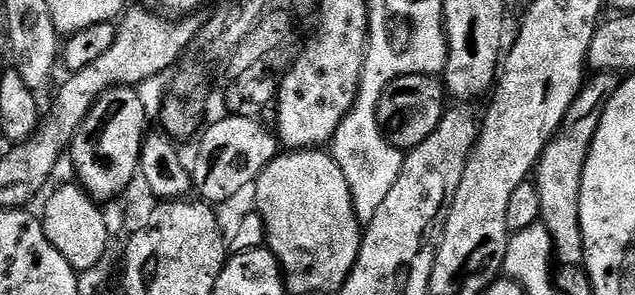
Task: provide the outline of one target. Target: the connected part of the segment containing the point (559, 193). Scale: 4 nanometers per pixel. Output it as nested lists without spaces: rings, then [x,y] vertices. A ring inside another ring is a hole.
[[[584,87],[581,90],[579,97],[569,108],[562,128],[544,148],[544,153],[540,156],[540,163],[534,170],[534,186],[540,194],[542,223],[544,219],[549,238],[564,237],[564,241],[577,240],[576,231],[580,228],[582,171],[586,167],[586,159],[592,146],[592,136],[596,133],[596,125],[600,121],[600,113],[597,110],[602,105],[601,90],[599,88],[597,90],[589,89]]]

